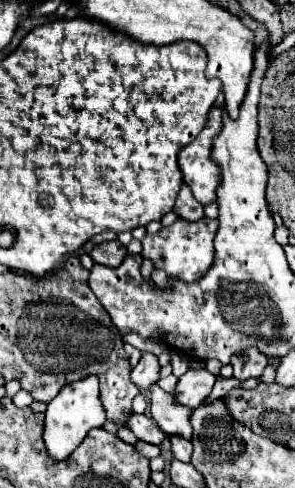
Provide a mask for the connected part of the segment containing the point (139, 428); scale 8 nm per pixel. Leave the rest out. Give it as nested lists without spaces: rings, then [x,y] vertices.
[[[130,414],[128,416],[128,428],[136,434],[138,440],[144,440],[148,444],[160,446],[166,438],[164,430],[160,430],[160,426],[156,426],[156,422],[152,422],[152,418],[148,418],[144,414]]]

